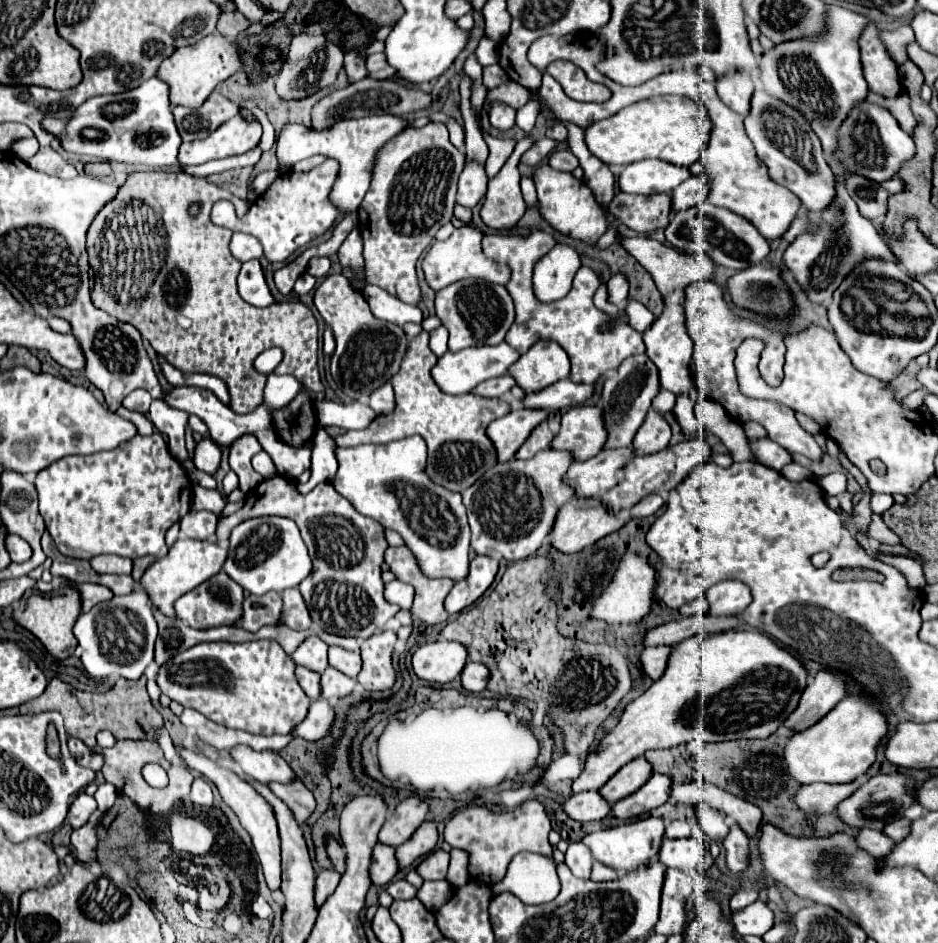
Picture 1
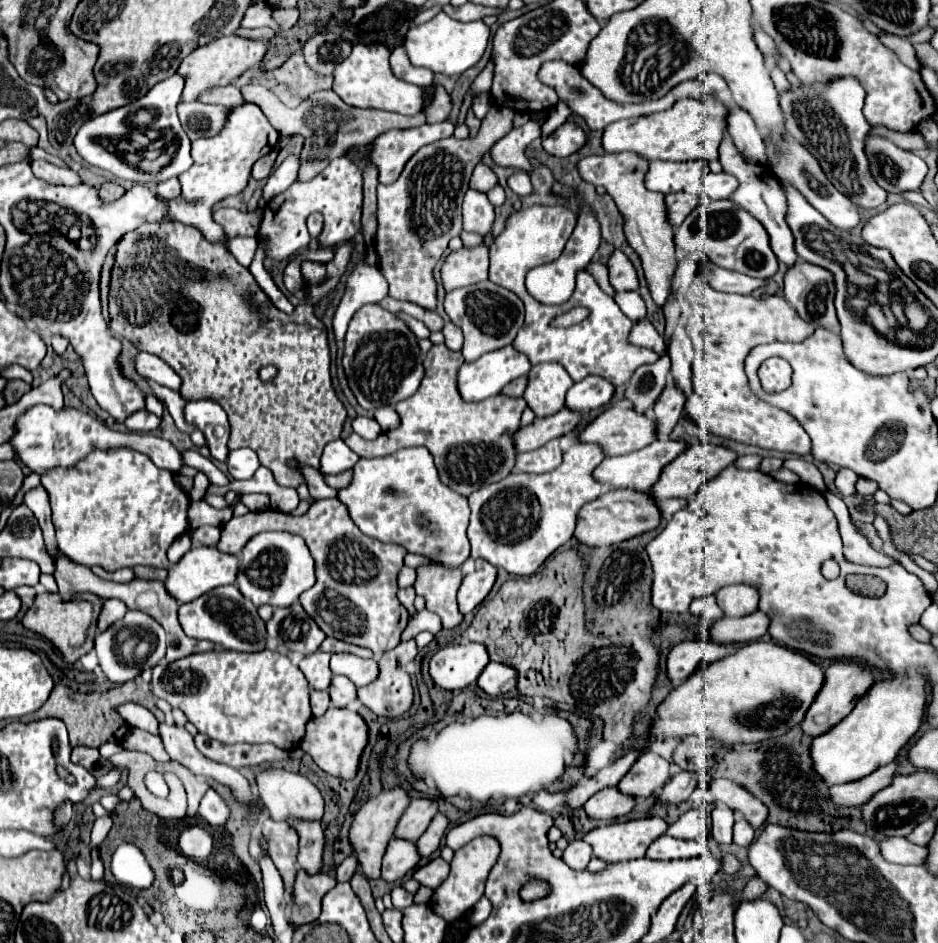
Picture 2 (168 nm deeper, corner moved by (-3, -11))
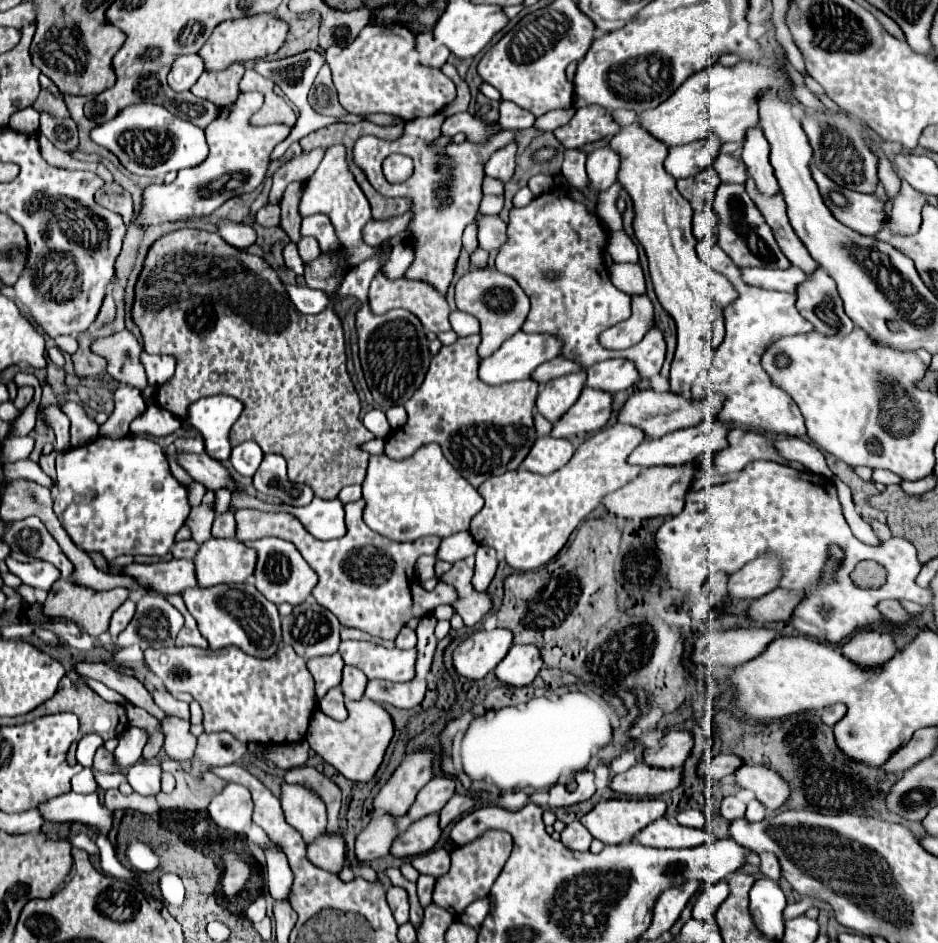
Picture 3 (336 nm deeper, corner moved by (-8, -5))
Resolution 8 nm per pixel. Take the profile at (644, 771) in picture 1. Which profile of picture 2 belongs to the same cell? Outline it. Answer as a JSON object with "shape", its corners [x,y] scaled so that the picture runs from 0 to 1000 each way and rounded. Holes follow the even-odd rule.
{"shape":[[[686,797],[658,831],[660,840],[675,846],[692,846],[713,827],[713,808],[696,797]]]}

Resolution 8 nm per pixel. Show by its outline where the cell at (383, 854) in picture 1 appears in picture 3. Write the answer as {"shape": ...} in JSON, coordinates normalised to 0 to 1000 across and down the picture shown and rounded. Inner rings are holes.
{"shape":[[[456,863],[443,872],[439,872],[433,882],[420,893],[418,906],[426,910],[439,910],[446,906],[452,906],[463,899],[463,895],[469,889],[469,876],[467,876],[467,863]]]}

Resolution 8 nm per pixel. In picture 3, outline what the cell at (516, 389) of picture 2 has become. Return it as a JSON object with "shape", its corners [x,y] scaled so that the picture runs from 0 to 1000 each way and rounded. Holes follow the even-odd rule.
{"shape":[[[591,380],[591,382],[584,382],[582,386],[576,386],[567,401],[576,407],[582,407],[591,401],[597,401],[597,399],[603,399],[603,397],[610,397],[610,394],[618,394],[620,388],[612,382],[606,382],[606,380]]]}

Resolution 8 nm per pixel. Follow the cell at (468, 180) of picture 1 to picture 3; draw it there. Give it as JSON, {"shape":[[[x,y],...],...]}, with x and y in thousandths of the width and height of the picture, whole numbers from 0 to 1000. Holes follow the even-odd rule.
{"shape":[[[510,229],[510,255],[514,265],[533,265],[533,261],[539,259],[539,252],[539,238],[531,229]]]}

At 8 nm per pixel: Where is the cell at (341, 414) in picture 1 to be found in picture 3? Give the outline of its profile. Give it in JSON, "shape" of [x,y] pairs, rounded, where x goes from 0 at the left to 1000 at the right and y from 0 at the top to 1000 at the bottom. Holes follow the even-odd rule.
{"shape":[[[394,435],[388,441],[388,452],[401,462],[401,464],[409,464],[416,458],[416,450],[412,445],[412,439],[407,435]]]}

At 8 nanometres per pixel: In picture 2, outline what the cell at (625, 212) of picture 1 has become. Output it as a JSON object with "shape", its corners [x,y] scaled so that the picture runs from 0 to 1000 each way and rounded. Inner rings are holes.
{"shape":[[[722,204],[722,206],[713,206],[709,208],[709,221],[711,221],[711,233],[717,242],[722,242],[730,229],[752,210],[741,210],[741,208],[735,208],[730,204]]]}

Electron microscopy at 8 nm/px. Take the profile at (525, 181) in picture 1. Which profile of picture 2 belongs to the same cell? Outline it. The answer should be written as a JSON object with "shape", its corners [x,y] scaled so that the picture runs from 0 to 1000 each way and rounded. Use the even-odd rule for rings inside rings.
{"shape":[[[564,127],[564,138],[560,134],[545,138],[534,148],[530,148],[528,155],[523,157],[526,170],[534,176],[557,177],[559,181],[566,183],[569,177],[560,168],[560,157],[564,151],[575,146],[575,138],[577,138],[577,129],[568,129],[568,127]]]}

